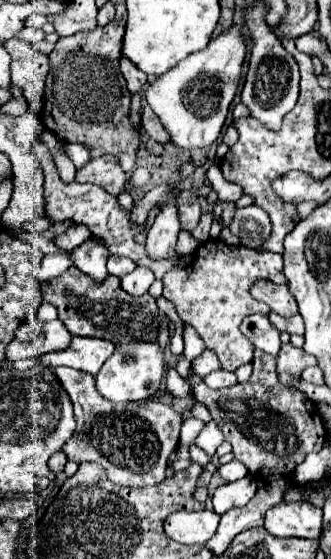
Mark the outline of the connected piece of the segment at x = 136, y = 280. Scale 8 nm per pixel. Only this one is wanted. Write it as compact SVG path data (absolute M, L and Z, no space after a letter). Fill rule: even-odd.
M139 266L139 268L135 268L135 272L121 278L121 288L131 296L143 296L149 290L149 286L153 284L153 280L155 280L153 272L149 268Z

